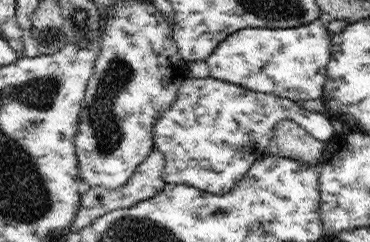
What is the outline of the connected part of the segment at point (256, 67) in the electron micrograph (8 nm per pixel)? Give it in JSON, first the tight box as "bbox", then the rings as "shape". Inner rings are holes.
{"bbox":[205,17,331,102],"shape":[[[322,17],[294,28],[242,28],[228,35],[205,61],[210,77],[256,92],[269,92],[292,102],[323,96],[331,35]]]}

